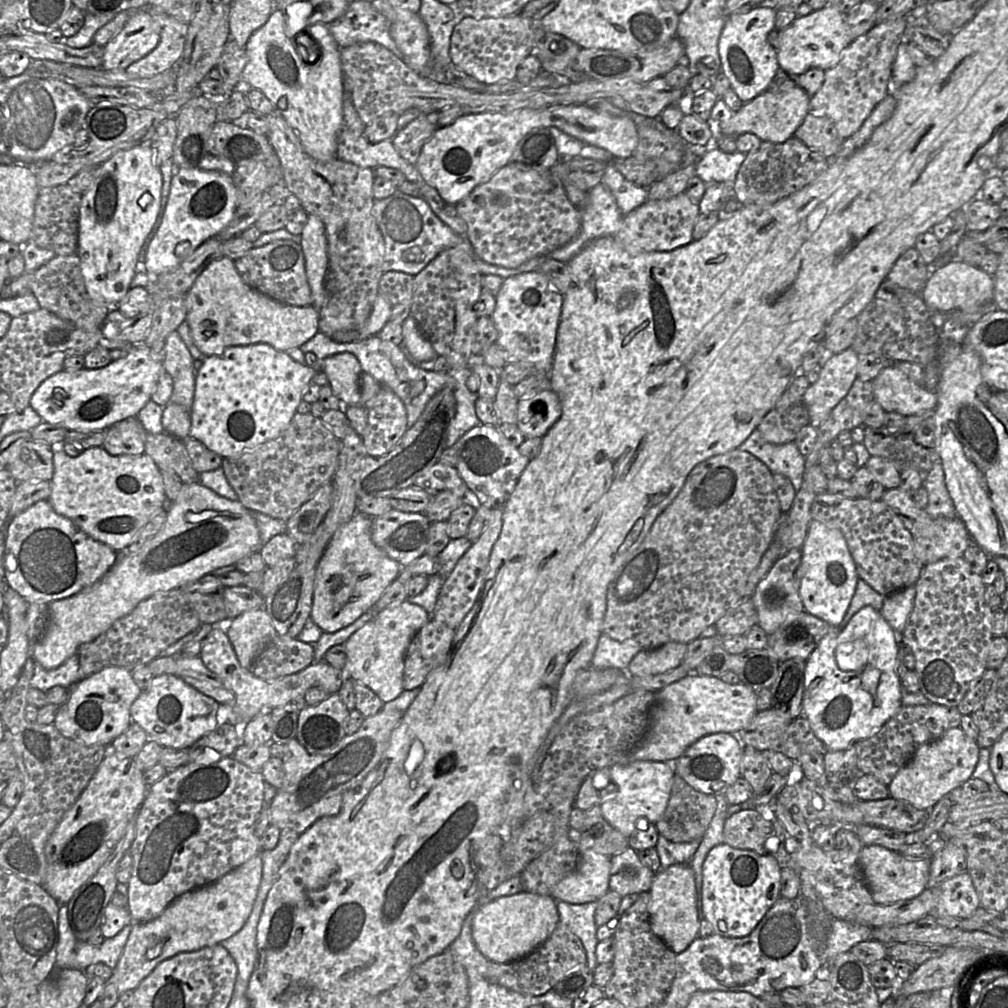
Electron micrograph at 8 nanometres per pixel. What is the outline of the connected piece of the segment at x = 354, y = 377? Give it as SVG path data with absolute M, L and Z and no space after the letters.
M341 352L328 356L323 359L321 370L343 405L360 404L362 369L355 355Z

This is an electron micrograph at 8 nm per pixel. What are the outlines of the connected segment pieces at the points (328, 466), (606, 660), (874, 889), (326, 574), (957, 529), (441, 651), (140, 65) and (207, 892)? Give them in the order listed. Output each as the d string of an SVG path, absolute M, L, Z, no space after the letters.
M296 412L289 425L276 438L254 448L223 458L222 469L238 495L238 500L251 512L260 512L273 518L287 521L302 504L309 500L323 484L332 481L341 450L339 440L321 418L311 412Z
M602 633L591 665L599 670L616 668L626 671L633 657L642 649L643 647L635 641L618 641Z
M879 845L863 846L860 853L860 868L874 902L879 905L913 899L928 887L930 860L910 860L899 852Z
M357 512L348 522L339 526L328 542L317 566L311 619L323 632L336 632L353 623L370 609L386 588L396 579L402 566L377 547L371 538L372 518Z
M938 517L933 518L921 529L921 536L915 537L915 554L924 565L927 565L946 558L963 557L964 551L971 543L975 542L961 518Z
M431 619L412 638L405 655L403 687L421 688L428 675L442 665L456 630Z
M155 6L145 9L158 26L160 40L149 54L129 65L125 71L132 77L150 78L172 68L182 56L188 25Z
M257 854L244 864L220 877L215 882L203 887L185 892L176 897L166 909L155 919L146 922L133 922L132 930L125 944L113 974L106 982L115 984L118 994L121 995L128 989L135 990L155 967L162 961L175 956L180 952L197 951L210 947L228 939L246 923L256 899L262 879L261 854Z

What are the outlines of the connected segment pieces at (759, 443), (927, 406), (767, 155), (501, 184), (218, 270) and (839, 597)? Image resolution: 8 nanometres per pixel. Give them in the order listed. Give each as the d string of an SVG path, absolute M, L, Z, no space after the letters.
M755 429L738 449L754 455L767 465L772 474L781 474L787 477L796 492L800 490L806 460L795 441L779 445L771 444L766 442L761 433Z
M896 366L885 368L873 380L874 399L888 412L912 416L934 410L937 394L912 381Z
M795 137L789 138L783 143L762 141L756 149L747 153L747 158L739 169L734 182L736 198L742 206L773 204L812 183L828 169L828 161L829 158L825 158L822 154L812 151Z
M507 165L497 171L489 181L475 187L456 208L458 215L467 224L465 237L475 255L489 264L504 268L517 268L536 256L547 255L571 241L581 226L580 210L569 201L562 182L551 170L525 171Z
M223 256L213 260L196 278L185 294L186 321L196 347L205 355L222 353L229 346L266 343L277 350L300 347L319 332L320 313L314 306L284 304L247 285L238 273L234 260Z
M818 520L809 523L807 536L801 547L798 578L804 610L838 627L850 606L859 580L847 541L839 529Z

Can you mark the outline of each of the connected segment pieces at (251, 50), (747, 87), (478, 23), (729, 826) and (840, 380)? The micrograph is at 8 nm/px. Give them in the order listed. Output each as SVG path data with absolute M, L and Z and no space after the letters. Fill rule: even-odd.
M275 8L274 11L271 13L267 22L257 29L249 38L246 43L245 50L247 54L247 63L244 67L242 72L242 81L238 84L235 90L242 90L248 91L249 89L257 89L260 90L265 94L265 96L270 100L272 103L274 110L277 111L288 123L288 125L293 129L293 131L298 136L300 143L304 149L304 151L320 162L329 162L337 158L337 147L338 147L338 137L341 130L344 127L344 117L343 117L343 97L344 97L344 84L343 84L343 73L341 68L341 61L340 61L340 47L338 46L337 42L335 41L328 25L315 23L312 25L308 25L304 27L303 23L295 23L290 17L286 18L283 11L278 8ZM311 39L313 40L314 44L317 46L316 53L309 53L305 44L312 43Z
M764 3L746 13L726 17L718 41L720 68L730 82L730 88L743 103L767 91L777 73L779 67L777 52L767 40L768 34L775 28L776 14L776 9L769 3Z
M521 15L499 18L474 19L464 17L451 35L450 58L461 71L484 84L491 85L516 79L518 67L530 54L534 53L536 21Z
M743 809L727 816L723 827L723 843L752 850L758 855L768 854L765 843L774 835L773 824L757 809Z
M849 348L834 354L823 365L819 379L803 396L809 424L819 428L858 378L858 354Z

